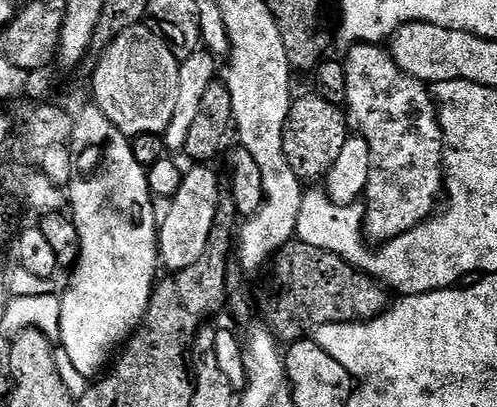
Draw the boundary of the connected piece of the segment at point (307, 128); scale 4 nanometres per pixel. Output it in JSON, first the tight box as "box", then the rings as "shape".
{"box":[284,94,349,182],"shape":[[[317,94],[310,95],[303,96],[300,100],[298,97],[292,103],[287,125],[284,127],[284,154],[298,179],[315,182],[326,177],[327,172],[336,162],[349,135],[349,120],[340,105],[325,102],[325,98]]]}

